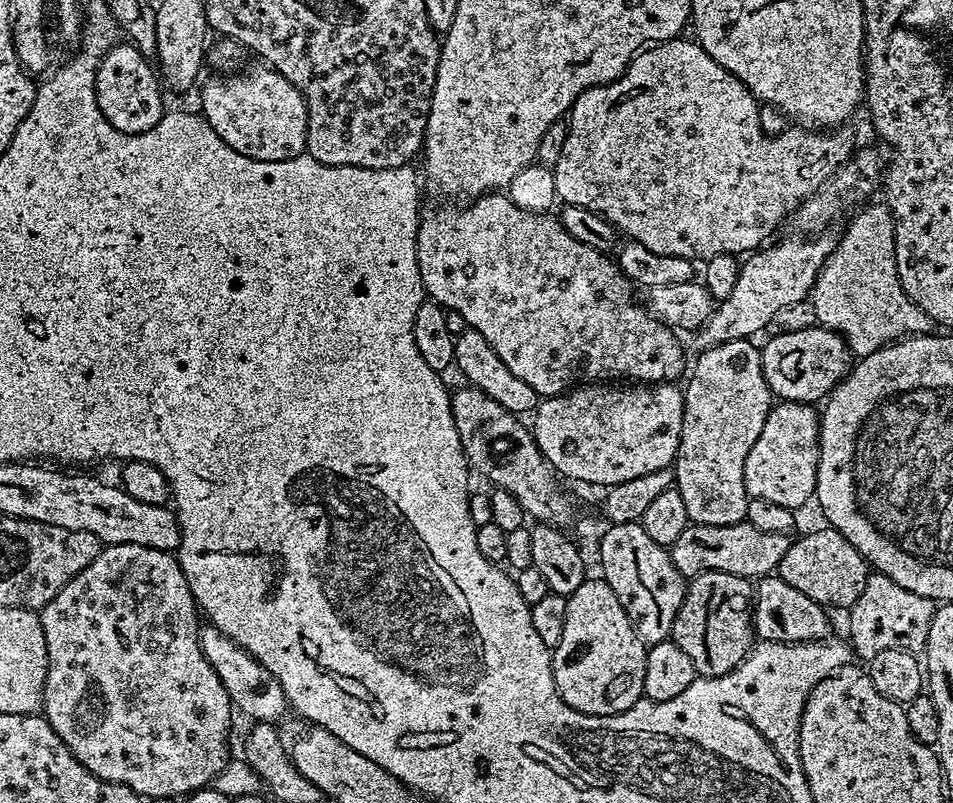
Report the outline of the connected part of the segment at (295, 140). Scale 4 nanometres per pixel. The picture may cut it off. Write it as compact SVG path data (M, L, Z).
M259 67L249 72L220 74L215 77L217 80L205 79L204 89L203 84L199 89L204 119L230 150L238 150L238 154L246 158L282 162L286 158L305 155L308 111L298 86L270 67Z

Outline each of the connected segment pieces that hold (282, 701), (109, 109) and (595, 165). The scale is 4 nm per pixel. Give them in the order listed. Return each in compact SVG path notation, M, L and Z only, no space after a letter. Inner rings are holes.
M211 626L201 627L200 645L218 678L222 678L222 686L226 686L228 697L233 705L240 708L256 722L280 722L284 715L289 715L290 705L278 678L266 670L244 648L239 648L229 636L223 636L218 629Z
M117 43L105 56L100 57L96 68L96 97L110 126L126 134L138 134L158 126L166 111L163 94L162 80L153 61L143 57L132 43Z
M679 38L675 40L666 40L662 44L653 44L639 52L632 57L628 68L618 77L612 81L611 84L599 84L593 88L588 88L579 98L577 98L570 109L570 115L567 117L568 133L566 134L565 146L562 147L561 156L554 167L556 173L556 194L557 197L564 204L573 204L574 206L582 206L586 210L594 210L594 214L598 214L602 218L606 218L606 222L610 222L616 227L617 233L623 234L629 240L637 240L642 242L642 246L646 246L654 254L674 254L674 258L686 258L693 262L703 262L714 258L718 254L730 254L736 256L737 254L751 254L761 247L765 242L771 241L777 235L776 227L783 222L784 219L791 217L795 213L797 207L808 200L819 188L827 184L828 179L831 178L838 171L838 169L850 159L853 155L854 147L852 148L852 140L848 136L832 136L836 134L829 134L824 130L813 130L807 126L788 126L785 132L780 132L777 136L768 137L764 133L764 128L760 125L760 108L755 96L748 87L746 87L741 80L735 76L733 72L727 72L722 66L718 66L718 62L714 62L714 58L710 58L710 54L706 54L706 50L699 42L684 41Z

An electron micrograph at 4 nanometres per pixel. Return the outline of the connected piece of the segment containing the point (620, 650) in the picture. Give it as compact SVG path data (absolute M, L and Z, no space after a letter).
M585 578L582 586L568 597L566 627L562 630L562 642L551 649L552 683L566 706L591 716L617 716L622 710L634 706L644 696L644 657L646 646L637 638L618 594L610 590L603 578Z

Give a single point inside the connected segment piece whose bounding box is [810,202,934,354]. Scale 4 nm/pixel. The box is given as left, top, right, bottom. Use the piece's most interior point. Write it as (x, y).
(858, 288)

